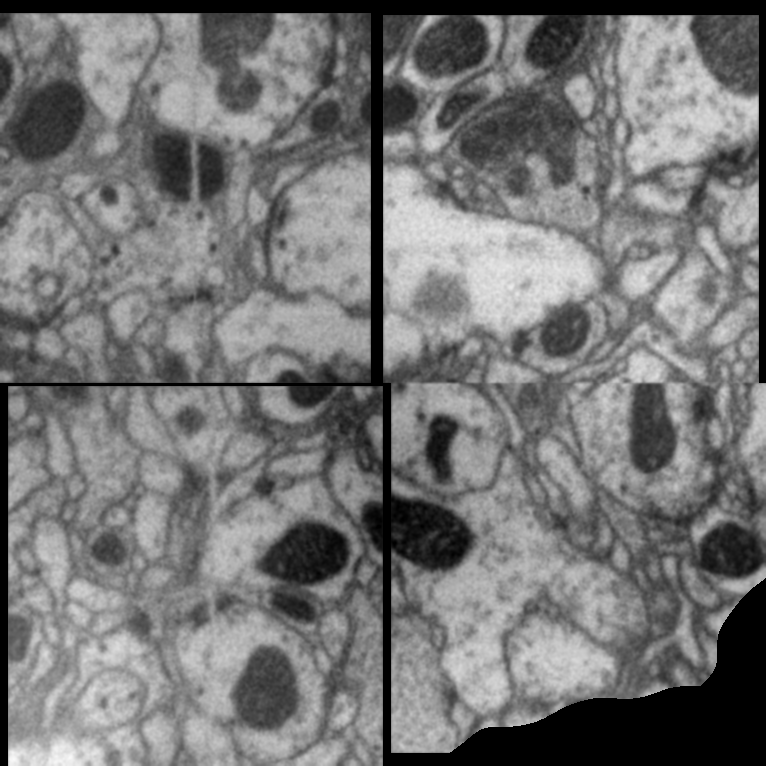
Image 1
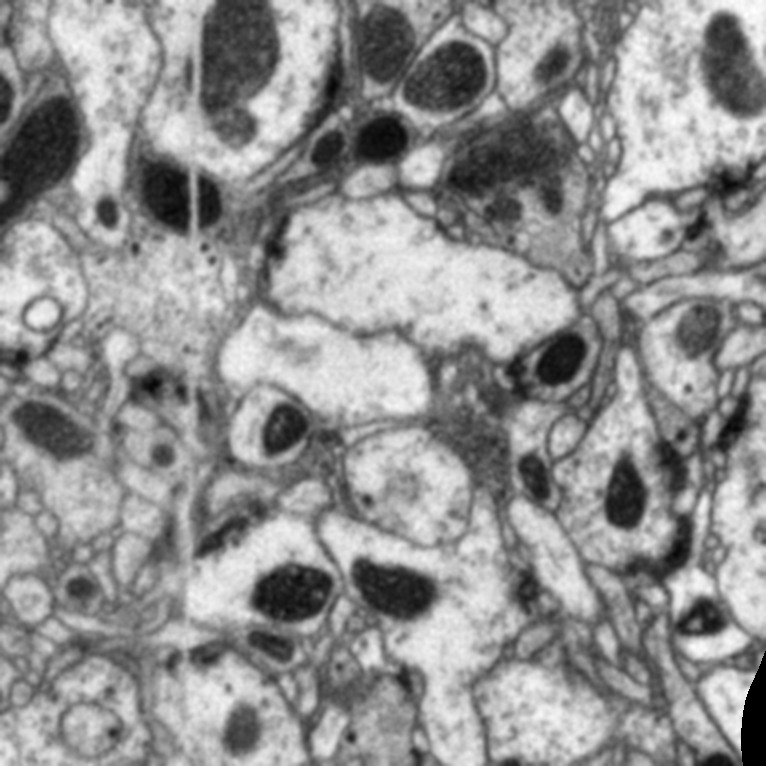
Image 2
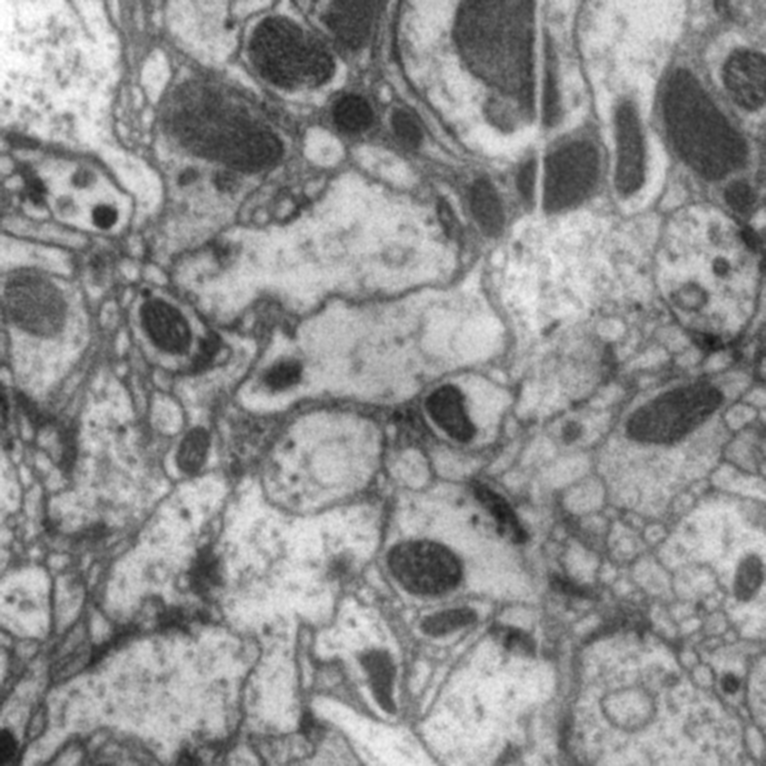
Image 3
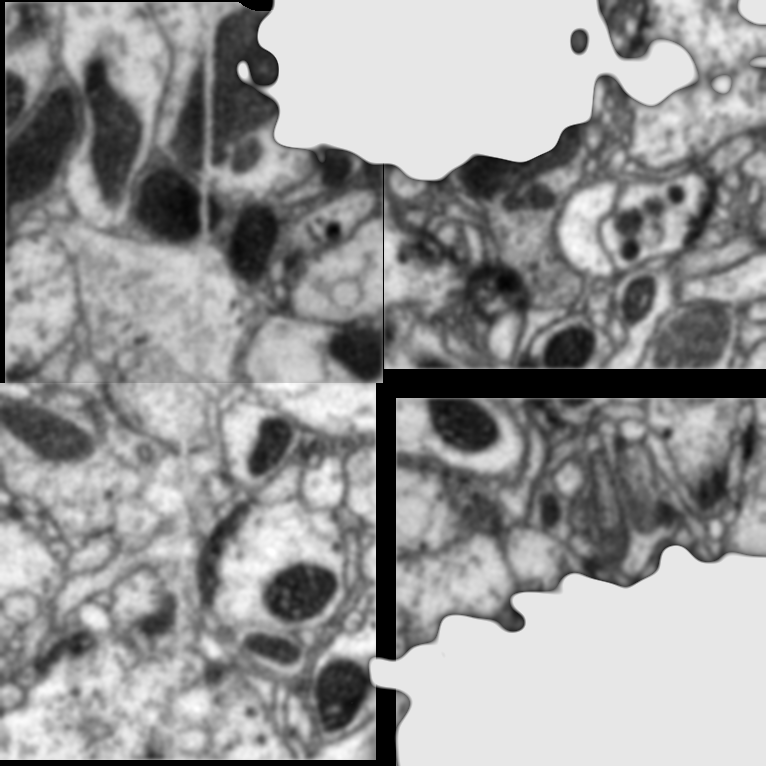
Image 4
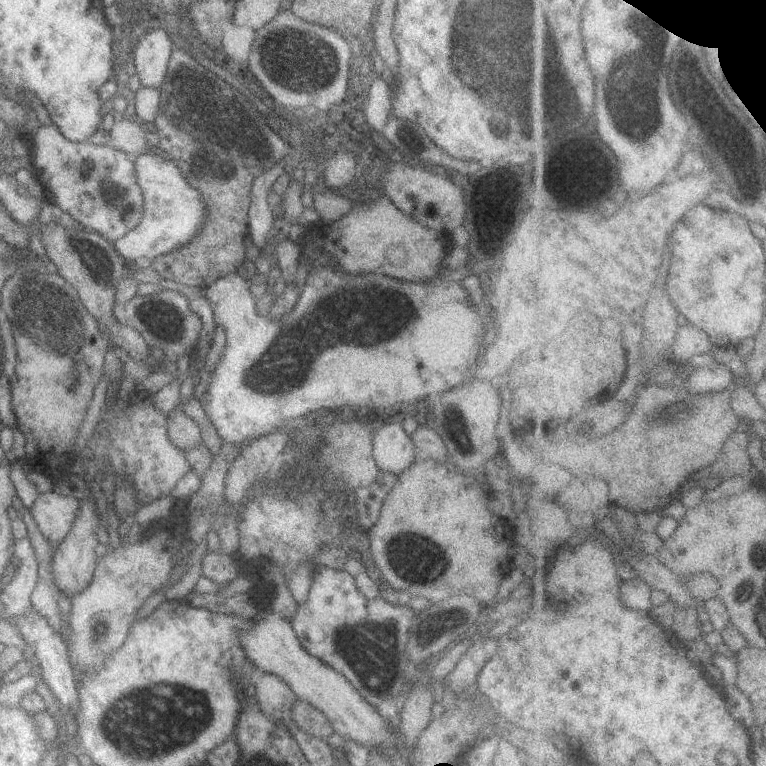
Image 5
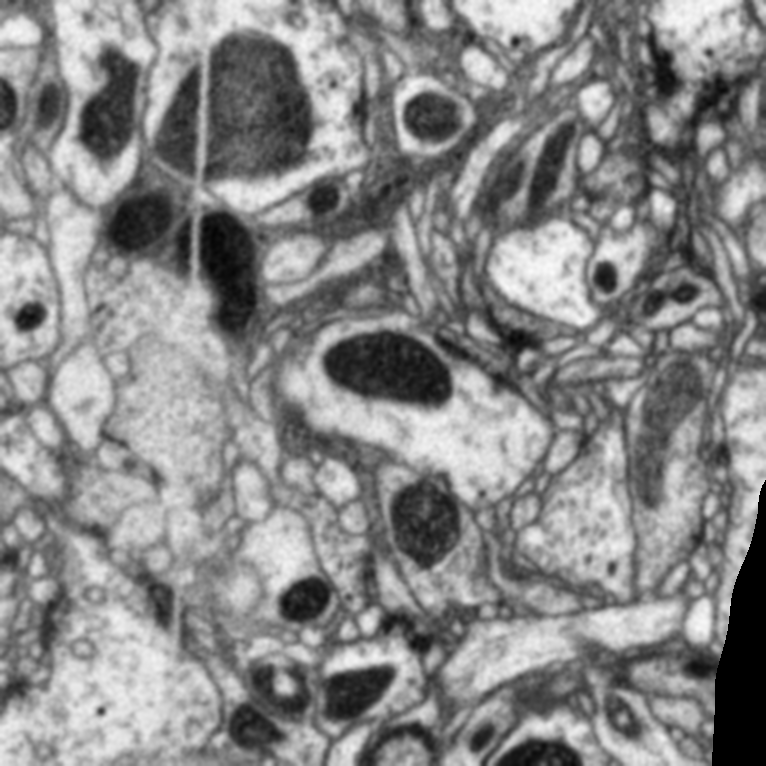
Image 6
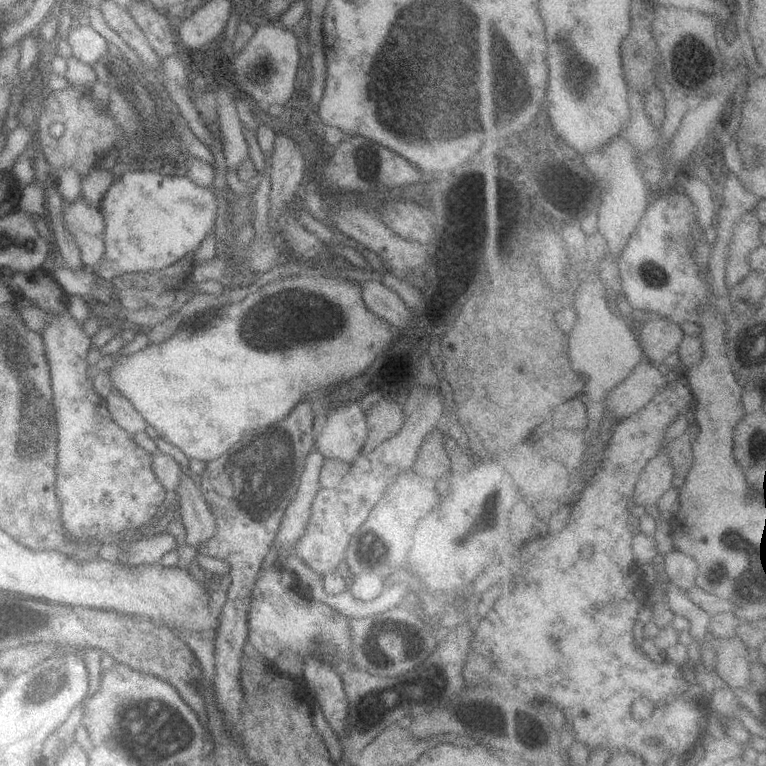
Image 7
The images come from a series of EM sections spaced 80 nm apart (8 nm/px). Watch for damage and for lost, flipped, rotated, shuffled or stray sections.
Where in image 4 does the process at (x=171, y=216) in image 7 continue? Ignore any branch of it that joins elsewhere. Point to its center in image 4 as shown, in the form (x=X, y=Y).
(x=578, y=237)

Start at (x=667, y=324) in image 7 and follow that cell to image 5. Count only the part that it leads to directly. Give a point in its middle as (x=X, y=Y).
(x=689, y=341)

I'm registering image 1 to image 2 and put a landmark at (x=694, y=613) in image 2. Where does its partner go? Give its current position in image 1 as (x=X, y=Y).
(x=719, y=552)

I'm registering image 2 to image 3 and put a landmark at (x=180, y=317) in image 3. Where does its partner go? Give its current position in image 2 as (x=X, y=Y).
(x=550, y=344)

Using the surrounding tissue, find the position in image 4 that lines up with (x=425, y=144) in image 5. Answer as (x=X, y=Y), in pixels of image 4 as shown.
(x=319, y=180)

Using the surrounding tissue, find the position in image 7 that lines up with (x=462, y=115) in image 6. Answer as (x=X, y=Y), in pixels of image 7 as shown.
(x=226, y=68)

